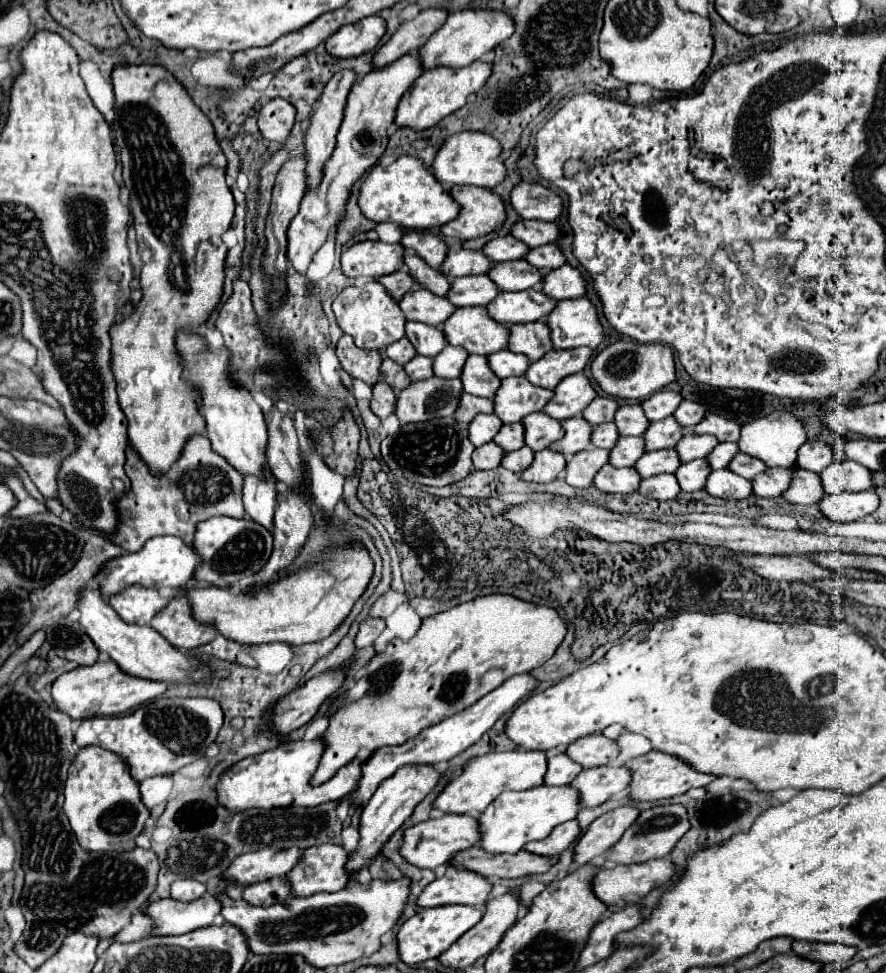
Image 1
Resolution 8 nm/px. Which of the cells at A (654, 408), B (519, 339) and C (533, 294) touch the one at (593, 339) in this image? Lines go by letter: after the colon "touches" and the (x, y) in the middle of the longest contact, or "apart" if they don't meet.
A: apart
B: touches (550, 334)
C: touches (551, 311)

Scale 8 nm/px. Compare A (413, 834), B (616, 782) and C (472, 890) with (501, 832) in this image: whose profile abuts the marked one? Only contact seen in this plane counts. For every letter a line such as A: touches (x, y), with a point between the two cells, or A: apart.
A: touches (478, 830)
B: touches (577, 794)
C: apart

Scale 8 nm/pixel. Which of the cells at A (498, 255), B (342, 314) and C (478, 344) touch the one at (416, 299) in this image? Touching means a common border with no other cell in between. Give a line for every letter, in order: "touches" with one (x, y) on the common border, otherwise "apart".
A: apart
B: touches (402, 312)
C: touches (450, 314)

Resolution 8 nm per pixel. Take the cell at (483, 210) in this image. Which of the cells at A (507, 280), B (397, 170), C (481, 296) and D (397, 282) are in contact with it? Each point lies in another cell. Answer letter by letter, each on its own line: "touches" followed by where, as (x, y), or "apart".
A: apart
B: touches (457, 204)
C: apart
D: apart

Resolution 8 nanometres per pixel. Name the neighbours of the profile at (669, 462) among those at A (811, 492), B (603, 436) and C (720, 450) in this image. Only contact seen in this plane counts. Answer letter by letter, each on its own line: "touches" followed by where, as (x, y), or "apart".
A: apart
B: apart
C: apart

